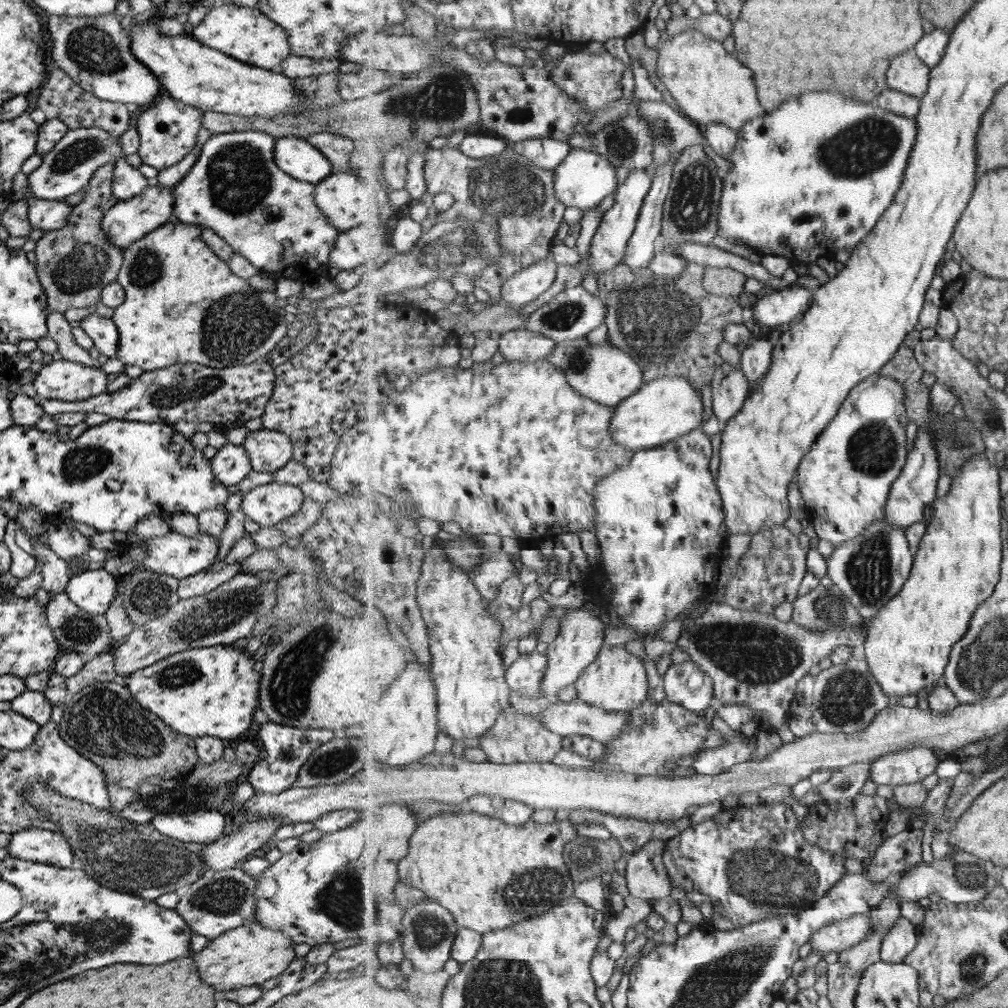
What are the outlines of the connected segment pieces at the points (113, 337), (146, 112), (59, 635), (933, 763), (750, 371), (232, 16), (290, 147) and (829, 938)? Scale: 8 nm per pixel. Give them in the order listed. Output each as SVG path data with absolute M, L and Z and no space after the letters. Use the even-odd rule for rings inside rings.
M97 313L77 317L79 328L92 340L100 354L114 358L118 345L118 332L111 319L101 318Z
M157 97L140 110L133 110L132 128L137 131L139 146L137 154L141 163L161 172L181 160L193 147L201 120L201 110L187 106L171 97Z
M66 597L49 598L44 608L44 615L46 616L46 623L53 633L53 638L61 651L79 654L84 663L102 653L112 651L116 644L109 635L109 629L103 615L91 614L81 610Z
M926 746L891 752L873 762L870 780L892 788L921 783L938 769L945 756Z
M752 339L751 344L742 352L742 368L749 383L755 384L769 373L774 353L774 345L769 339Z
M217 3L204 14L201 22L190 28L190 31L191 38L203 46L227 54L239 62L265 70L280 69L283 61L290 54L285 31L267 19L257 8Z
M277 137L272 151L277 168L298 181L315 184L333 172L325 156L303 137Z
M869 914L855 915L853 918L833 922L823 930L813 933L810 938L813 953L829 954L829 952L842 953L854 947L873 932L873 919Z

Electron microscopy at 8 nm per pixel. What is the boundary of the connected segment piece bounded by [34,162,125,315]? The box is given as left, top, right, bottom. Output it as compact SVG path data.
M111 162L111 164L106 164L101 166L99 170L95 170L87 184L81 188L83 199L70 210L66 223L56 231L46 231L35 241L34 253L36 260L34 267L39 284L45 293L44 299L47 311L58 310L73 315L75 311L82 308L93 305L98 306L103 286L116 280L125 250L113 246L100 229L101 217L117 203L116 198L111 194L113 168L114 164Z

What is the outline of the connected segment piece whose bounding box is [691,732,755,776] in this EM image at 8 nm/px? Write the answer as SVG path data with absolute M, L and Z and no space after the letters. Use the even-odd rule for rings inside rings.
M731 732L727 735L726 744L719 748L705 748L692 763L693 769L699 775L718 775L732 769L737 763L744 763L755 752L754 736L746 736L741 732ZM743 736L751 741L743 743Z

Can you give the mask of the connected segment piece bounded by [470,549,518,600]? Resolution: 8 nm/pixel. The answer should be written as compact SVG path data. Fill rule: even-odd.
M487 552L479 571L470 571L471 578L476 582L477 588L486 600L495 600L498 597L500 586L516 574L518 563L511 561L507 552Z

